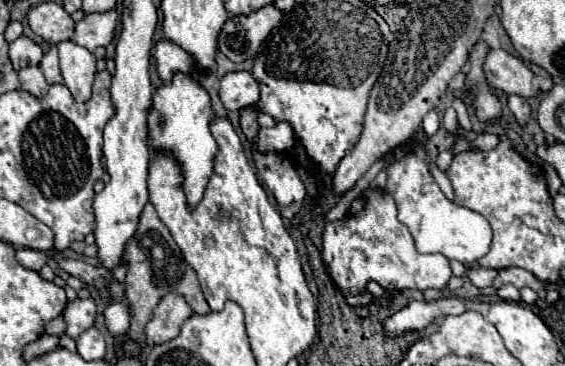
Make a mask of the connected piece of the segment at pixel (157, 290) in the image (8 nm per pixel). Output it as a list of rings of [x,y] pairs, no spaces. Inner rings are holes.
[[[151,202],[145,206],[141,220],[139,220],[139,228],[125,248],[123,262],[127,262],[127,266],[129,266],[127,278],[125,278],[125,290],[127,290],[127,298],[131,302],[131,336],[137,338],[143,348],[145,348],[143,326],[147,324],[147,320],[153,314],[153,308],[157,306],[157,302],[165,294],[169,294],[169,292],[183,294],[195,314],[211,312],[211,308],[207,306],[207,302],[201,294],[201,288],[199,288],[199,282],[197,282],[193,268],[183,260],[179,246],[171,238],[167,226],[157,218]]]

